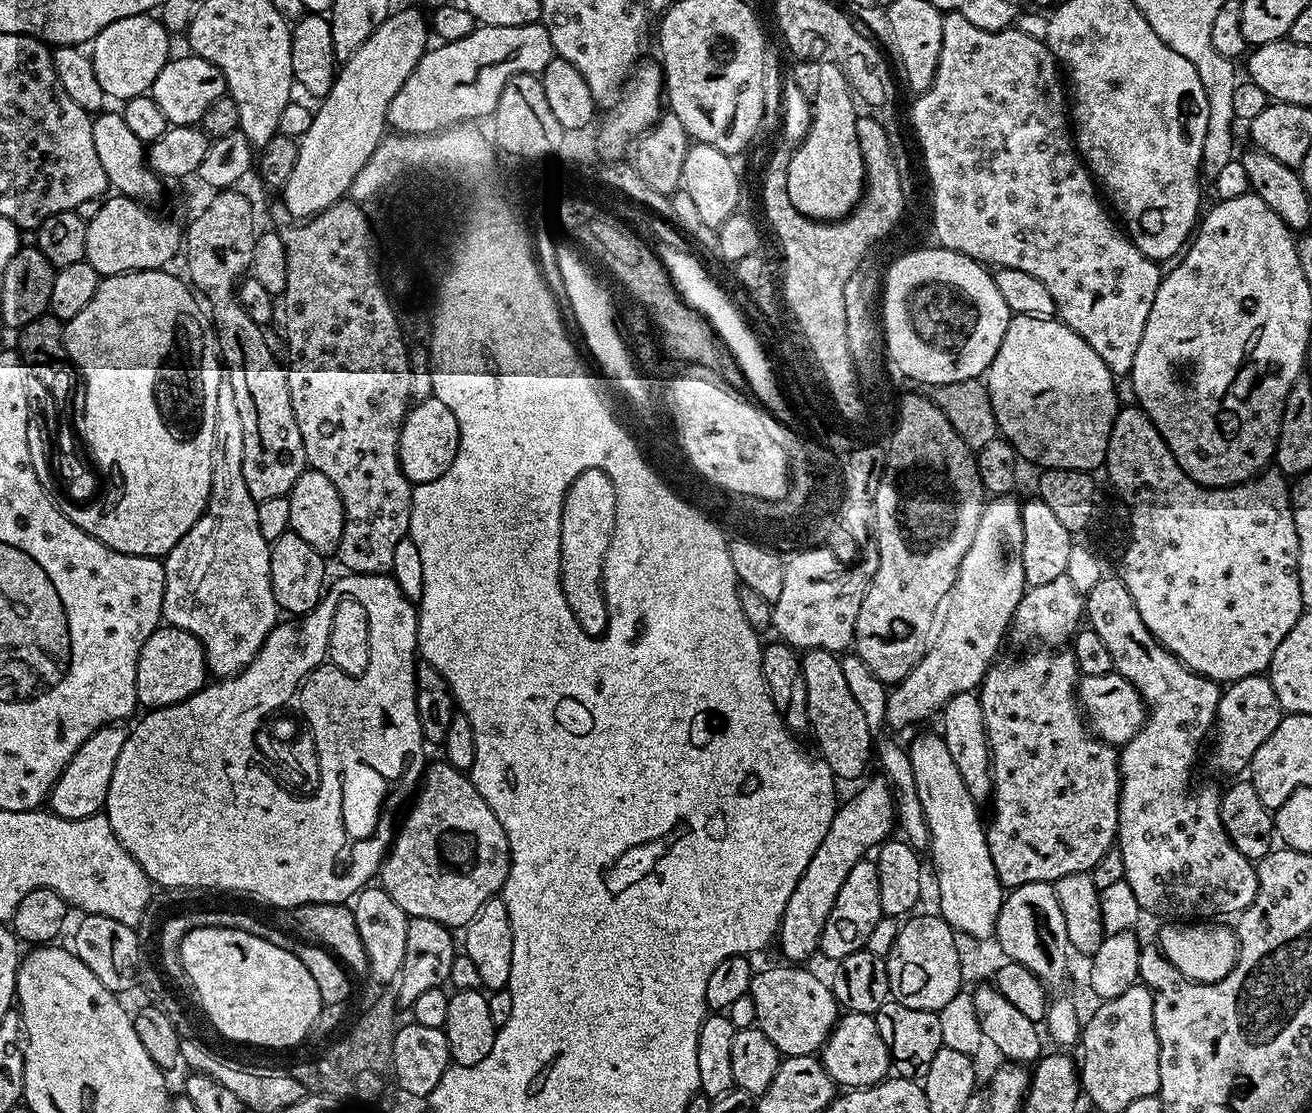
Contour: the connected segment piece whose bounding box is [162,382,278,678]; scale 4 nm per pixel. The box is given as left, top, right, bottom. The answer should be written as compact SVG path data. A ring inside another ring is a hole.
M222 382L218 386L218 414L214 418L214 454L212 455L212 469L210 470L210 498L200 521L163 557L164 565L164 597L162 598L162 610L164 611L162 620L165 625L186 630L198 638L198 642L204 651L204 657L208 663L208 671L213 677L227 678L236 676L239 672L245 671L249 667L248 663L257 655L264 651L264 644L268 640L273 628L278 623L278 609L274 590L270 582L270 554L272 553L270 542L262 538L262 530L258 530L258 510L257 500L250 494L250 489L246 486L246 474L242 474L242 458L244 457L244 447L242 446L242 417L238 414L238 406L234 403L234 386L227 382Z

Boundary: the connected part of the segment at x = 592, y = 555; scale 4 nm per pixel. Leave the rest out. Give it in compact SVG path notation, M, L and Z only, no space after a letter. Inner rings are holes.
M586 470L570 486L560 519L560 585L562 594L582 630L588 636L602 636L608 625L608 607L604 601L604 559L616 525L616 495L610 478L602 470Z

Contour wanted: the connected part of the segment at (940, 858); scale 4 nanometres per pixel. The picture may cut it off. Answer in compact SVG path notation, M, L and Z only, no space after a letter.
M924 732L912 740L912 745L906 748L910 764L913 766L914 782L917 783L918 799L922 802L925 812L925 822L929 832L927 851L932 852L932 868L936 871L936 896L940 899L938 915L948 923L953 930L973 935L974 938L991 940L996 935L998 914L1004 905L1006 889L1001 884L994 870L994 862L988 845L988 833L985 821L980 821L978 802L966 790L966 782L962 782L962 774L950 750L946 750L943 735Z

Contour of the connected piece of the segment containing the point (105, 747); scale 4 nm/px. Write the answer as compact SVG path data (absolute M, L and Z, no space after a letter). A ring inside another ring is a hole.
M107 724L99 728L89 740L82 742L82 746L70 758L70 762L57 778L56 785L49 792L46 801L52 815L61 816L67 820L81 820L97 815L103 809L110 782L114 778L114 765L118 763L118 756L122 754L122 746L126 746L129 729L120 724Z

